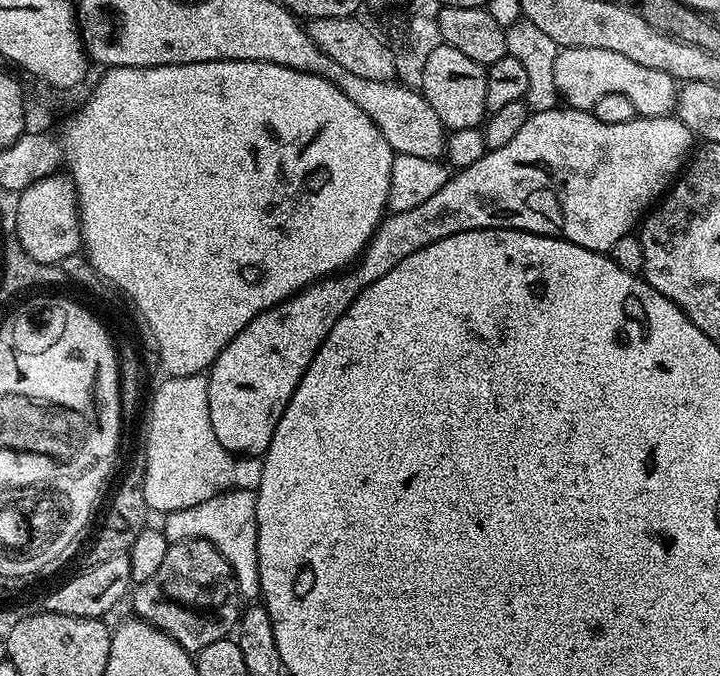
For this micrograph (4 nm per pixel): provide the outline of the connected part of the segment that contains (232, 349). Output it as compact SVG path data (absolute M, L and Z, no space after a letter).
M557 106L545 112L531 113L518 134L515 134L514 138L511 138L506 146L501 146L497 149L487 149L484 156L478 158L478 162L474 162L474 166L466 166L459 169L455 174L449 175L447 182L442 186L442 190L438 190L438 194L433 194L432 197L426 198L426 202L422 202L422 206L418 206L414 210L392 212L385 215L381 219L379 226L376 227L376 233L373 234L372 239L369 240L367 246L364 247L363 252L358 257L360 269L357 272L344 270L339 274L333 275L331 278L313 282L308 287L302 289L301 292L293 292L281 304L275 304L274 307L268 308L262 314L255 316L218 354L218 358L207 373L208 389L210 390L210 426L214 426L214 434L218 437L218 442L222 442L222 446L226 450L242 456L259 457L261 454L267 452L270 446L270 438L274 438L274 430L278 426L278 418L282 418L282 414L286 410L286 406L290 402L290 398L294 394L294 390L298 386L302 374L306 374L306 370L310 366L314 354L322 346L326 334L330 334L334 322L338 322L338 318L342 318L342 314L346 314L346 310L354 302L354 298L360 293L361 288L370 286L378 278L382 278L382 274L390 274L390 270L394 270L394 266L398 266L398 262L402 262L402 258L410 258L410 254L414 254L414 250L422 250L422 246L430 246L430 242L438 242L450 234L462 234L466 230L478 230L479 228L517 228L520 232L533 232L539 236L557 236L560 240L569 240L586 250L594 250L595 252L603 252L605 254L611 253L614 242L618 242L618 238L629 235L637 227L641 217L671 189L674 181L679 177L682 169L685 167L690 153L693 151L692 143L694 143L694 137L692 131L679 118L672 114L667 116L637 115L635 117L636 120L599 120L598 117L592 115L596 114L588 110L569 108L567 106Z

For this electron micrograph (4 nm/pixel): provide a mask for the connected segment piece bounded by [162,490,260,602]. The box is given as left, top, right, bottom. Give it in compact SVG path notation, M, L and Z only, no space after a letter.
M234 490L223 492L198 506L186 506L186 510L174 510L163 517L162 531L169 544L179 540L205 540L210 542L230 562L238 590L245 601L252 602L260 596L258 574L258 518L256 517L256 492Z

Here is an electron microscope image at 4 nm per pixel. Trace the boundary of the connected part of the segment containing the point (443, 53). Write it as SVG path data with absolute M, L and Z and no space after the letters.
M442 43L431 51L422 69L422 84L419 91L430 102L430 110L438 114L445 129L457 132L467 128L480 128L485 123L488 107L486 106L486 74L485 65L474 62L474 58L466 58L454 46Z

